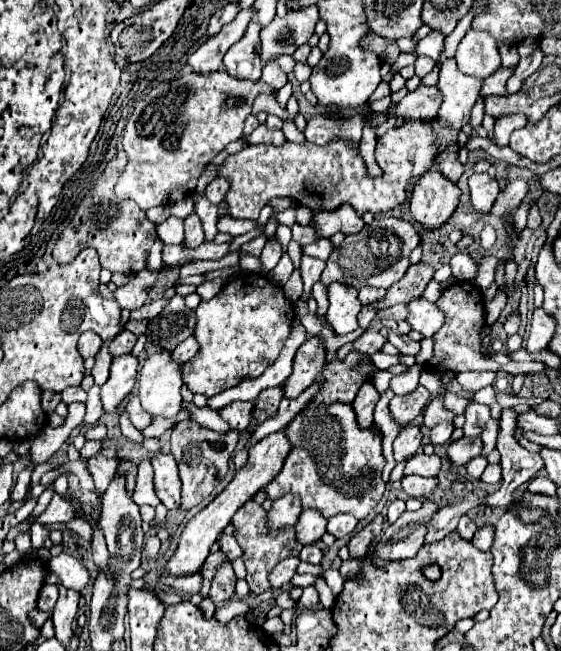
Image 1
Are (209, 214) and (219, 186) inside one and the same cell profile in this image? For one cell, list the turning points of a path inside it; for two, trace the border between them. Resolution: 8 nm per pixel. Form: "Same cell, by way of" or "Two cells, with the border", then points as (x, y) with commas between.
Two cells, with the border (204, 193), (206, 194), (206, 197), (210, 200), (210, 203), (213, 203), (215, 206), (217, 206)

